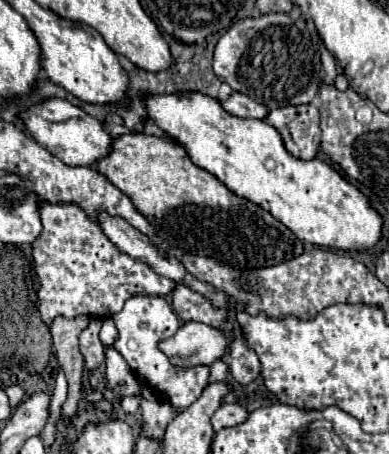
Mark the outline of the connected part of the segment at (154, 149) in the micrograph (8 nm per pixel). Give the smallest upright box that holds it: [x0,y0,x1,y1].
[95,132,303,270]

